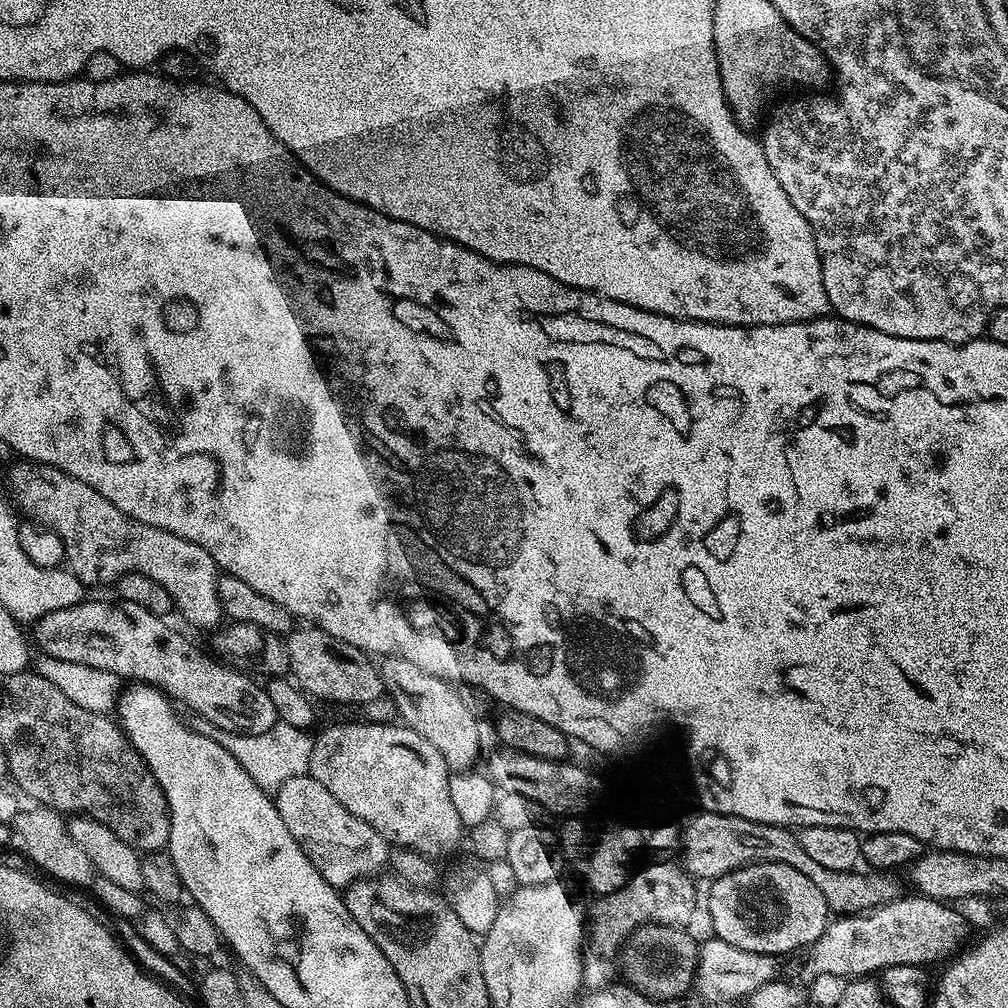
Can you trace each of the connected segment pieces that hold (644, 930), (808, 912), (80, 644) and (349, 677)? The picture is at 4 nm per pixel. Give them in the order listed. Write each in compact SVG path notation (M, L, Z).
M651 924L637 928L628 937L622 950L622 976L631 987L636 988L644 996L651 996L653 1000L674 1000L685 995L684 992L693 987L696 978L697 941L692 941L691 931L683 927L668 927L662 924Z
M762 861L736 868L711 881L709 888L712 889L708 892L708 916L712 919L714 936L741 950L783 958L787 952L796 952L799 948L804 950L812 945L826 930L830 919L822 890L818 890L818 886L814 886L806 874L798 874L798 870L778 862Z
M88 598L81 603L70 606L69 608L59 608L53 612L46 613L45 616L42 616L39 620L35 621L34 624L34 628L36 628L36 644L41 648L39 651L43 653L43 655L49 656L50 658L58 658L64 662L74 662L75 664L81 664L82 666L97 668L103 672L113 672L117 678L124 678L124 676L126 676L130 682L151 684L153 688L160 689L165 696L175 701L177 705L185 704L185 706L192 711L192 714L206 718L210 722L214 722L214 726L225 728L227 732L245 732L246 734L265 732L266 730L270 730L270 726L274 726L278 722L276 711L274 710L274 702L270 702L267 691L265 691L261 685L259 688L259 686L248 677L248 674L229 666L227 663L221 662L219 659L213 658L213 660L210 660L208 657L203 656L203 654L200 653L186 637L179 636L179 634L167 624L169 621L165 619L165 617L155 616L154 613L148 612L142 606L138 606L129 600L120 600L115 603L116 604L107 604L104 600L91 600L91 598Z
M300 626L287 633L286 643L291 679L309 697L366 706L385 695L386 689L373 657L361 648L350 646L350 642L342 642L315 626Z

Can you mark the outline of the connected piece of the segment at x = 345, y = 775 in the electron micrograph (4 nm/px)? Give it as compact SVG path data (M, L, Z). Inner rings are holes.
M363 723L332 724L322 729L306 752L307 775L322 782L322 786L326 786L326 790L330 790L330 794L334 794L334 798L338 798L338 802L342 802L342 806L354 814L354 818L362 818L366 826L374 826L374 830L378 830L378 834L382 834L389 845L409 848L433 858L450 855L459 846L460 840L462 844L466 829L450 799L450 770L442 754L438 754L438 750L434 750L434 746L422 738L422 734L402 723Z

